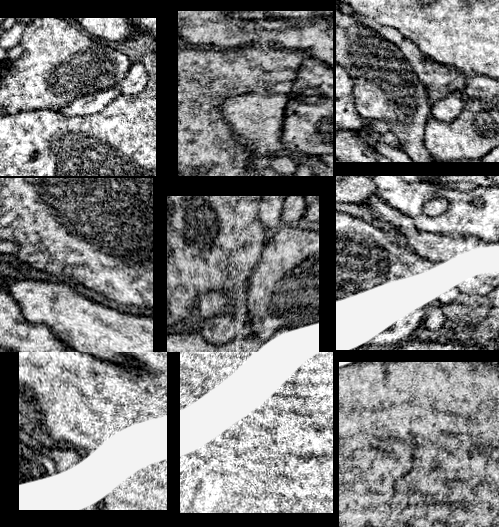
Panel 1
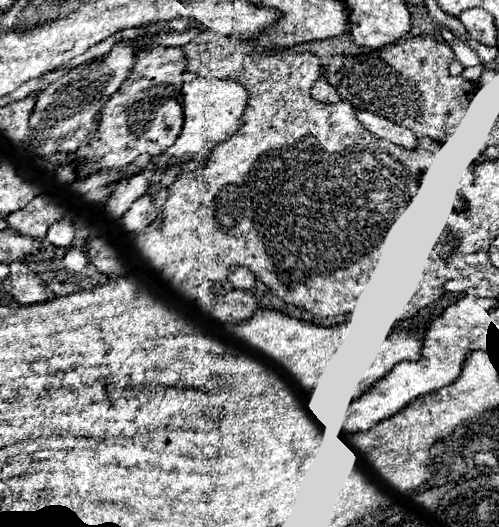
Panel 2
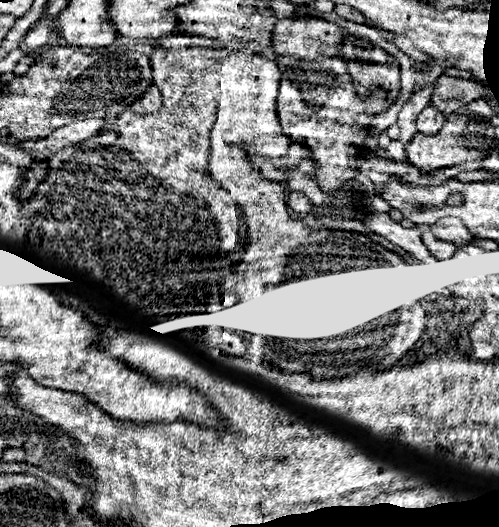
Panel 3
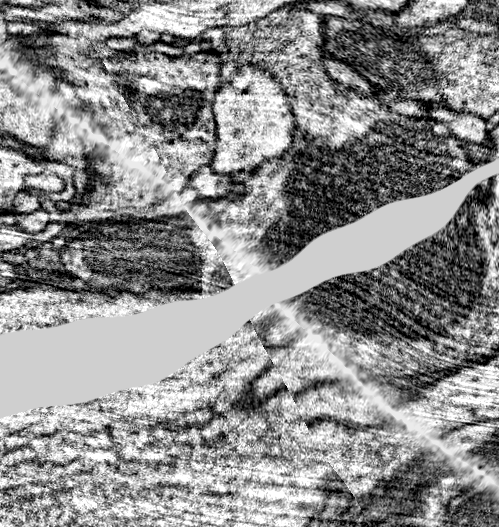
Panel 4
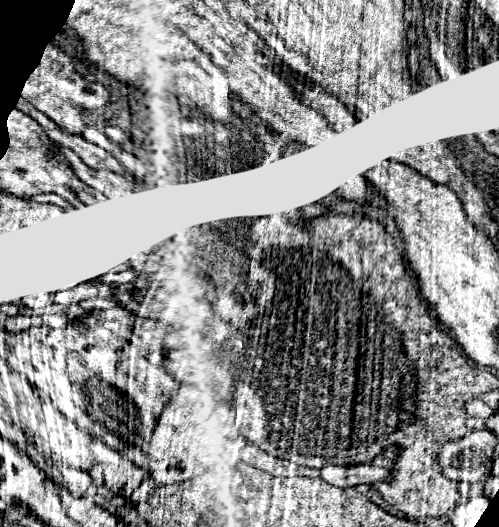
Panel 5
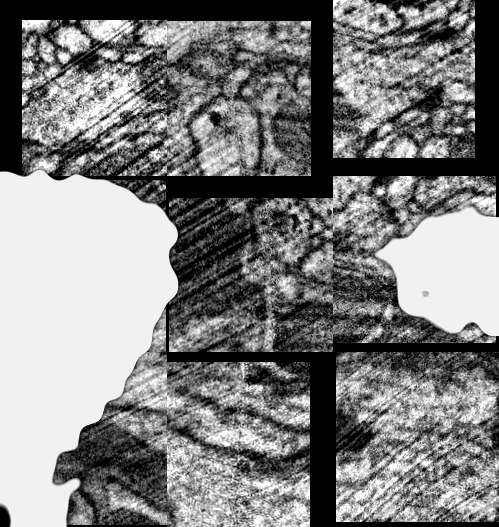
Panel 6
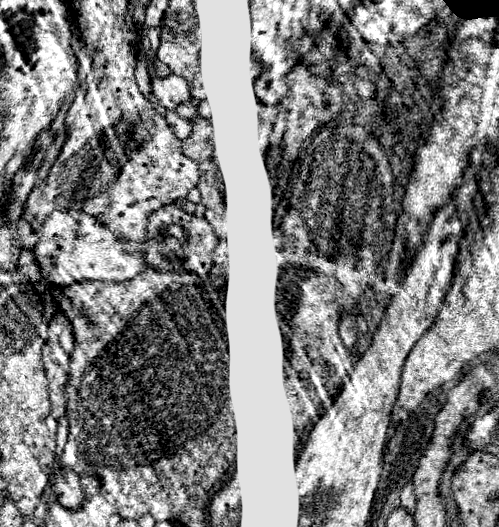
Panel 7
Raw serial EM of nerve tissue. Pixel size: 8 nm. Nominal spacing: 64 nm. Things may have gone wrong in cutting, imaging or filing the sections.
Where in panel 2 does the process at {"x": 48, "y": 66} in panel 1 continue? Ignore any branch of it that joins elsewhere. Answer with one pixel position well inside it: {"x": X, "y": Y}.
{"x": 410, "y": 82}

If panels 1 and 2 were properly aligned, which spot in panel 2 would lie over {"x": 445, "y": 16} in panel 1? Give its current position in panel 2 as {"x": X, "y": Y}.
{"x": 0, "y": 49}

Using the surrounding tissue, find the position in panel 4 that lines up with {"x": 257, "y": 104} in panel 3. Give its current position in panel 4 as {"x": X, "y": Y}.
{"x": 234, "y": 124}

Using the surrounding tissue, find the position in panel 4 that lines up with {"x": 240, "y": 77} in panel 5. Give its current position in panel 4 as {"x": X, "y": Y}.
{"x": 156, "y": 390}

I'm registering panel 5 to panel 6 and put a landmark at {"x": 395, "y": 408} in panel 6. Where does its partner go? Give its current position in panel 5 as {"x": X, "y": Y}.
{"x": 195, "y": 42}

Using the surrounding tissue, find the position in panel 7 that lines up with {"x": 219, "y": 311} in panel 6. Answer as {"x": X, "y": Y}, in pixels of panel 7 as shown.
{"x": 300, "y": 306}

